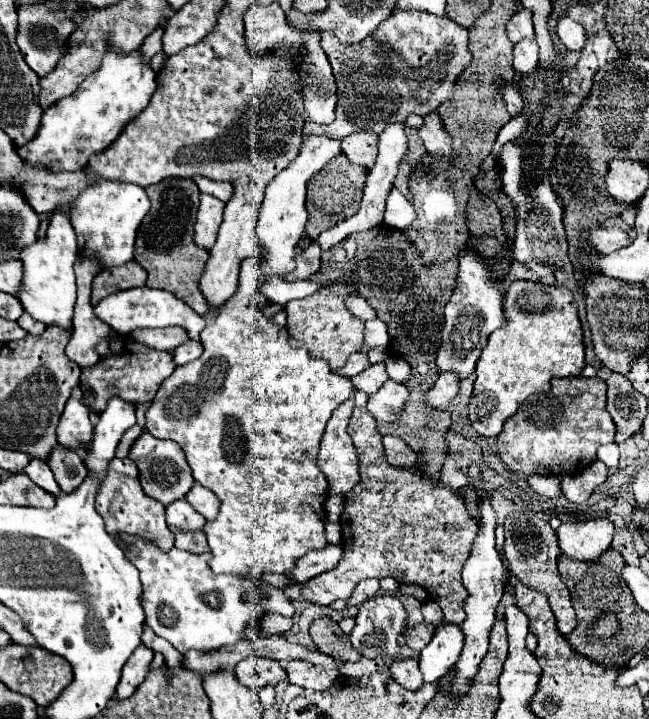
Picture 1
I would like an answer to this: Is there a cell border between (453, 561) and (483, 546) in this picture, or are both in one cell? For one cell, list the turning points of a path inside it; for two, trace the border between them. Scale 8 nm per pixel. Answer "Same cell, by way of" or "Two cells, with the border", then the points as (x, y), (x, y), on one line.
Two cells, with the border (465, 587), (463, 586), (461, 572), (465, 565), (465, 560), (469, 557), (473, 542), (479, 533), (478, 521)

